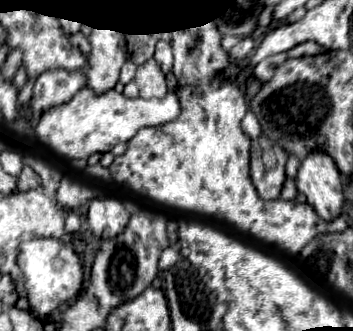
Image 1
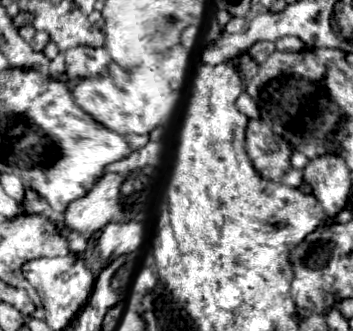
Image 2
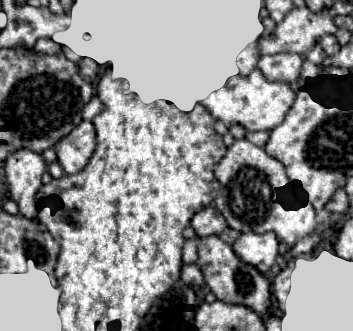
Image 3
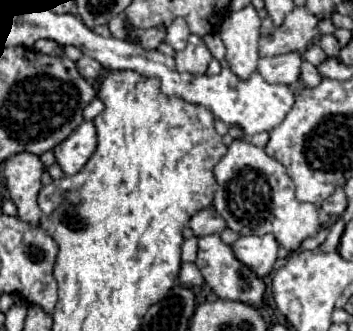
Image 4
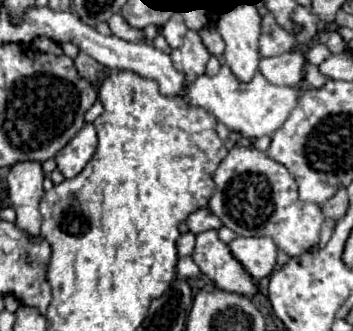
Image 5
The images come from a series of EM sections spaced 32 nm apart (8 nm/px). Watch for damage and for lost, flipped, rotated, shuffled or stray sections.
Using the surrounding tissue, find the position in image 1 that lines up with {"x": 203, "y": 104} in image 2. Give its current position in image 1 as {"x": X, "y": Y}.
{"x": 212, "y": 130}

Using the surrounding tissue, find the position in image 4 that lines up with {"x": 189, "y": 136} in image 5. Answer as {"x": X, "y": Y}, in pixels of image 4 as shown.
{"x": 189, "y": 132}

